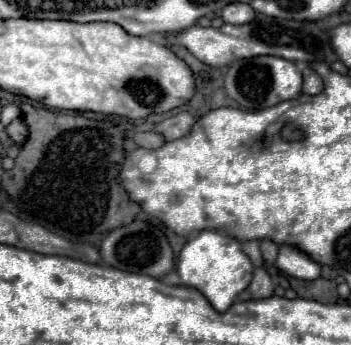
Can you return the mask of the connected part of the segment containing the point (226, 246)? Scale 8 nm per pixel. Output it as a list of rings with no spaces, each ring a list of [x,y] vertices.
[[[203,230],[195,234],[181,250],[177,260],[177,274],[181,284],[189,288],[197,288],[217,312],[225,312],[235,298],[249,286],[253,276],[253,266],[249,258],[241,252],[241,244],[235,238],[229,238],[223,232]]]

